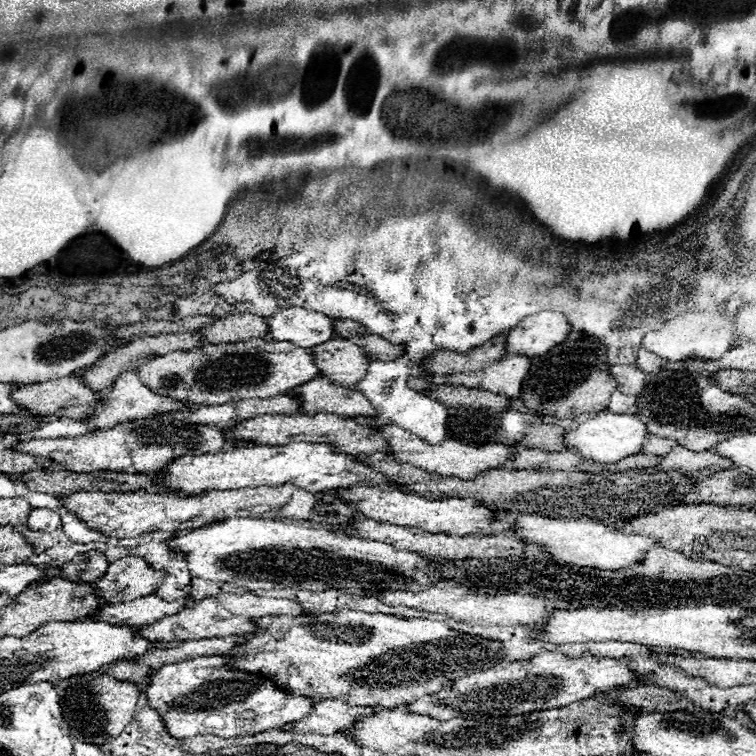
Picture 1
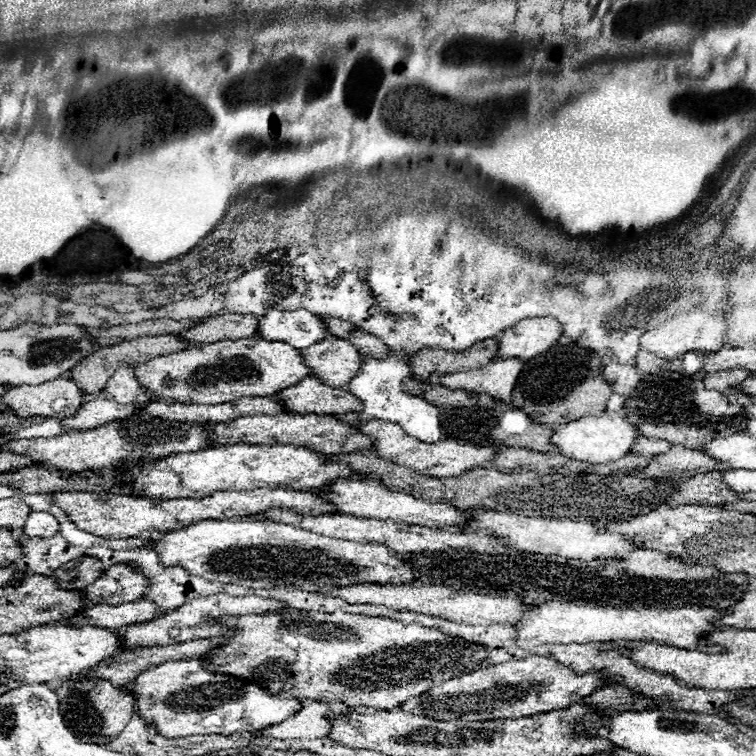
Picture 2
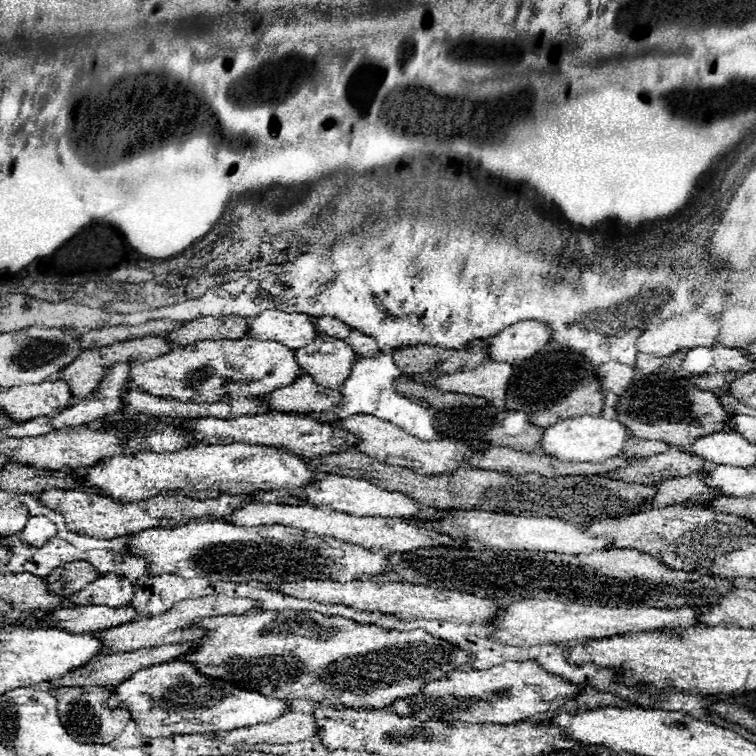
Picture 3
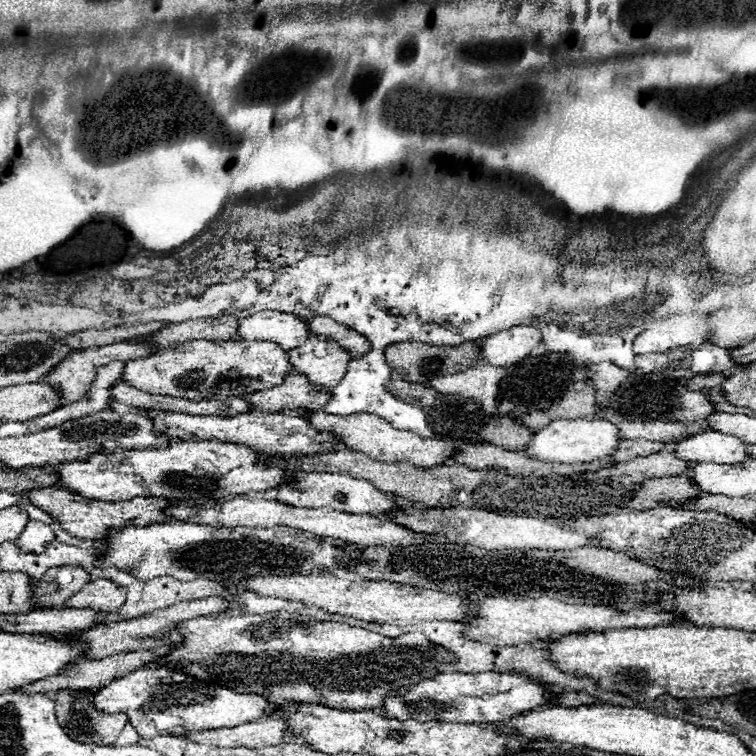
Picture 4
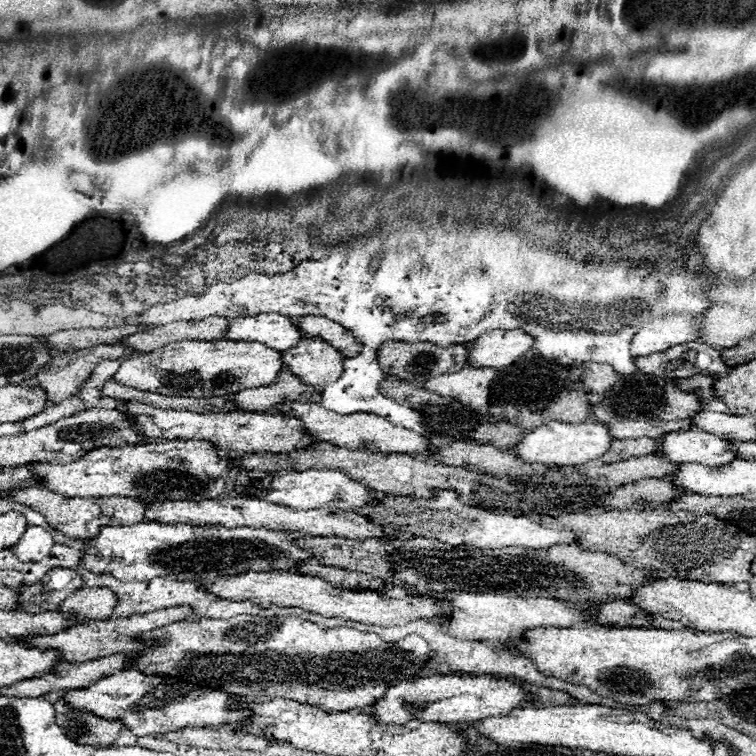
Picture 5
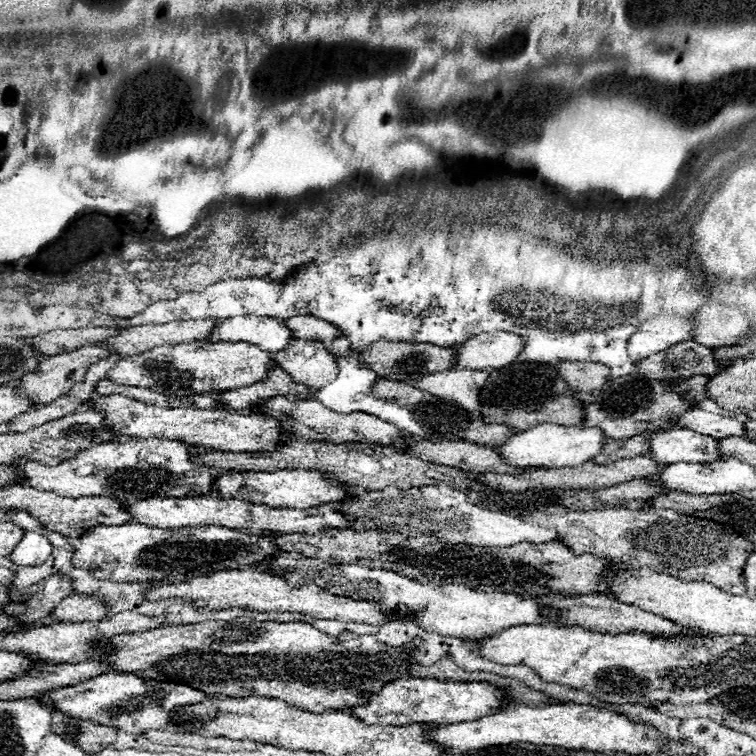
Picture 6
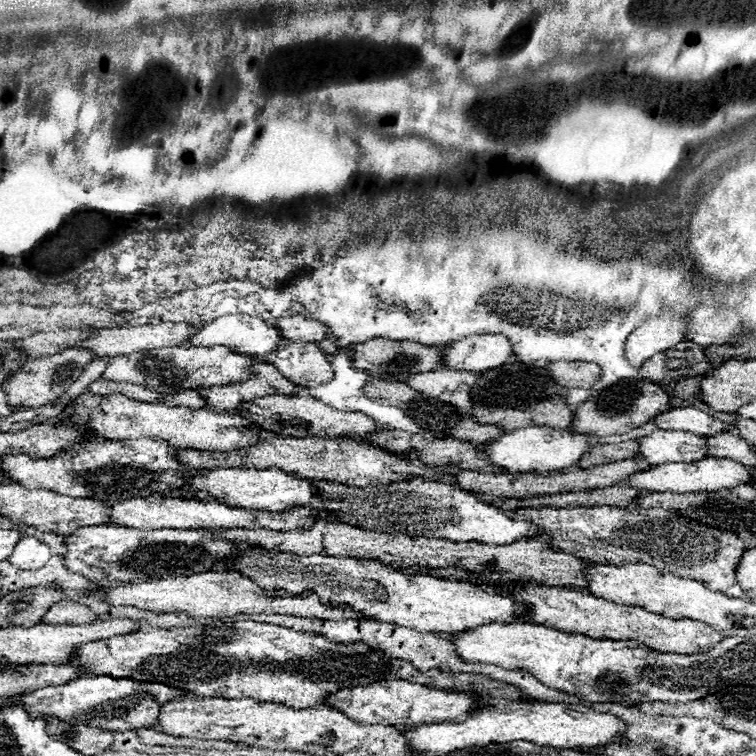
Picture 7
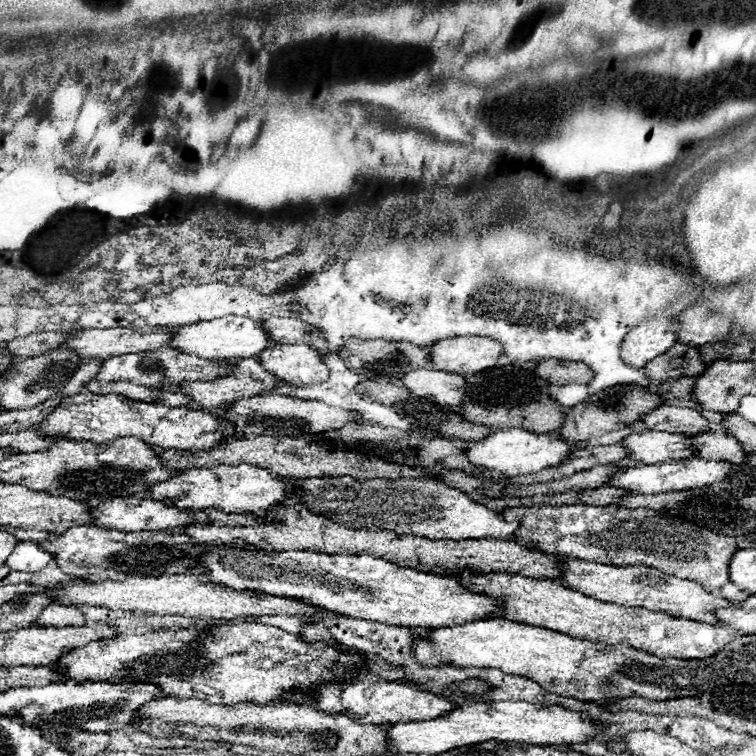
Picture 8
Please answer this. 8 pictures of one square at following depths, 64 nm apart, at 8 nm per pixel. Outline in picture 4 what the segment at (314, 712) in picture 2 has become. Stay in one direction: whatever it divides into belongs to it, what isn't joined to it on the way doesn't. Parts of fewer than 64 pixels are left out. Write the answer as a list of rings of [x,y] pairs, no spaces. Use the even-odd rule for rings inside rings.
[[[278,718],[248,722],[236,728],[218,728],[218,730],[200,730],[200,732],[186,732],[180,734],[180,738],[188,738],[198,744],[210,744],[220,748],[264,748],[264,746],[276,746],[282,742],[296,742],[296,736],[288,732],[286,724]]]

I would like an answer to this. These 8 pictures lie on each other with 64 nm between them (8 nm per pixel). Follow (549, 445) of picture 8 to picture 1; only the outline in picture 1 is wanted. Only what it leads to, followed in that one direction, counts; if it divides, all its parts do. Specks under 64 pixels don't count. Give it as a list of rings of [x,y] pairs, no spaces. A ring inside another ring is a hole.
[[[600,412],[596,416],[586,418],[582,424],[576,428],[566,430],[564,434],[564,444],[572,450],[576,450],[582,458],[602,462],[602,464],[612,464],[620,462],[626,456],[634,456],[640,452],[642,442],[646,440],[646,424],[640,422],[634,414],[610,414],[610,412]]]

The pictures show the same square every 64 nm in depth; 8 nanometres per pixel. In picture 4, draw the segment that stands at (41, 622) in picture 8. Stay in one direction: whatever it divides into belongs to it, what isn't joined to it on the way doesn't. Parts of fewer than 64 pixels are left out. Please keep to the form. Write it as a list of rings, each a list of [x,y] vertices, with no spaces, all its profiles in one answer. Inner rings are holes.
[[[110,580],[88,582],[80,592],[70,596],[66,608],[92,608],[96,612],[114,612],[126,600],[126,590],[116,588]]]

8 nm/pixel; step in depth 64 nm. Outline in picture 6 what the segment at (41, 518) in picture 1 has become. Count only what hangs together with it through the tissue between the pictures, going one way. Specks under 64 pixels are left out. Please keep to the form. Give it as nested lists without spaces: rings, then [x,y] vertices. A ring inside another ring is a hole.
[[[24,532],[22,540],[10,554],[10,560],[18,566],[40,566],[50,556],[50,552],[52,546],[44,536],[36,532]]]

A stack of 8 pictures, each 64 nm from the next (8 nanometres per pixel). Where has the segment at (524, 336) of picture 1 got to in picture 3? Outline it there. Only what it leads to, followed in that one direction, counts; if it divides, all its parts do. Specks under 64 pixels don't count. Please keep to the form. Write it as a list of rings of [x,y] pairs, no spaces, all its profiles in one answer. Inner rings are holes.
[[[536,320],[518,322],[490,338],[488,358],[492,362],[516,364],[522,362],[522,358],[538,354],[548,344],[548,340],[550,332],[542,322]]]

